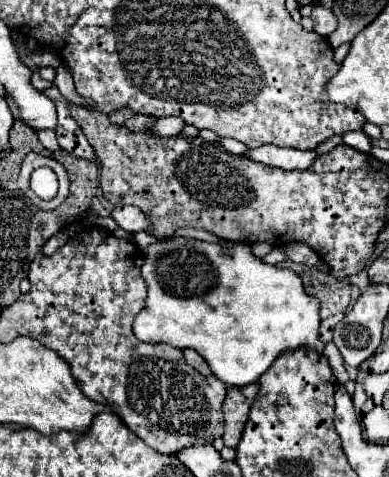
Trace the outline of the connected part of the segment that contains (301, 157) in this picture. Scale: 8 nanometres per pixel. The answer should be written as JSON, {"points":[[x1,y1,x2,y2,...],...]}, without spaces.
{"points":[[260,145,256,149,250,149,246,157,260,161,264,165,280,167,280,169,306,169,314,163,316,153,314,151,300,151,300,149,288,149,288,147,276,147,276,145]]}

